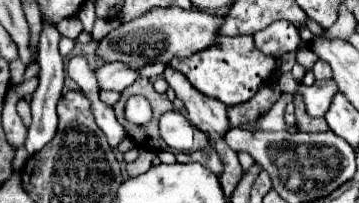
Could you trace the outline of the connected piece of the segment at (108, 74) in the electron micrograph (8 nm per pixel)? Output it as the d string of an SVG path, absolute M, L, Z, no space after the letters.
M110 62L96 70L96 78L98 78L98 86L102 90L122 92L124 88L134 84L134 80L138 78L138 70L122 64L122 62Z

